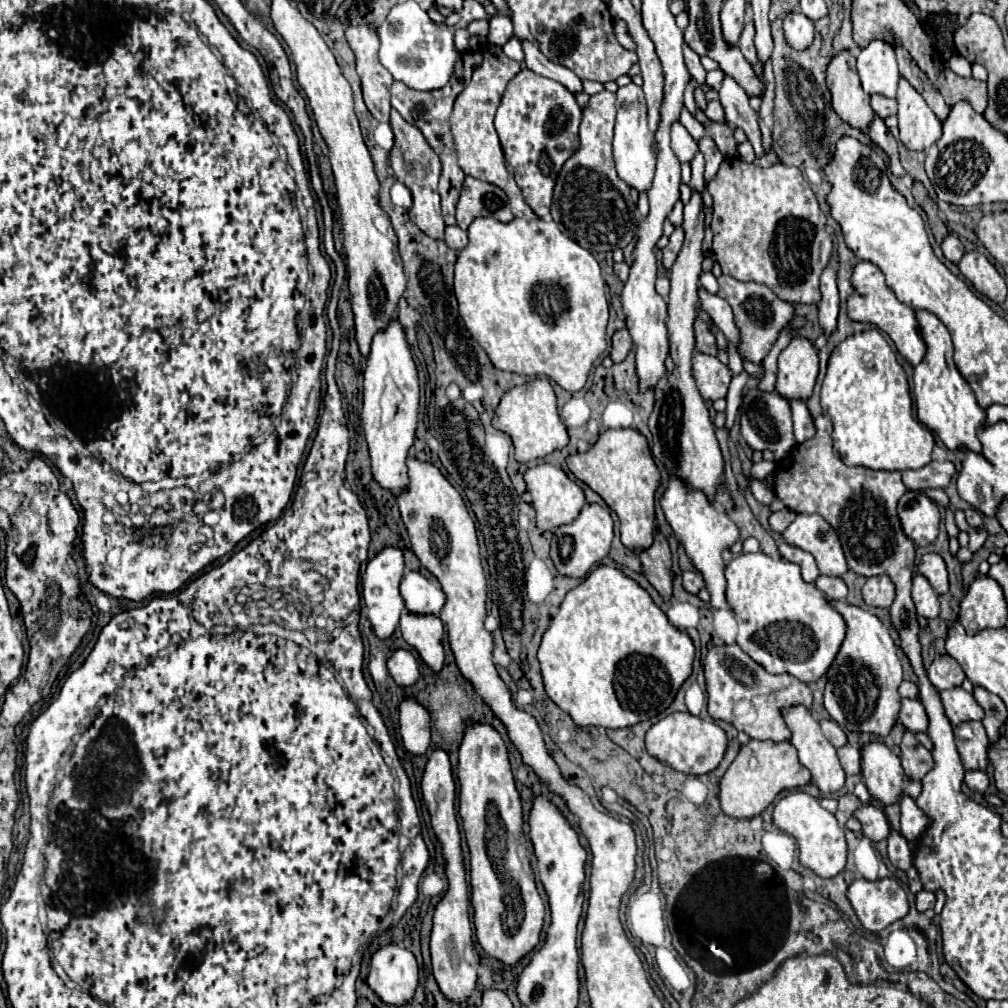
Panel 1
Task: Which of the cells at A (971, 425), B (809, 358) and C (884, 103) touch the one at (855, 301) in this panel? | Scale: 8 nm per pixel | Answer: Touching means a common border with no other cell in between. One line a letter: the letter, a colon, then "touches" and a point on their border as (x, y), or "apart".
A: touches (922, 337)
B: apart
C: apart

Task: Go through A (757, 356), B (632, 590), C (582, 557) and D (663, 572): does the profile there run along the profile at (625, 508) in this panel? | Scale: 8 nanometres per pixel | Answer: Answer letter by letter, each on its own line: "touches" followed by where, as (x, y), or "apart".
A: apart
B: apart
C: touches (611, 511)
D: touches (651, 544)

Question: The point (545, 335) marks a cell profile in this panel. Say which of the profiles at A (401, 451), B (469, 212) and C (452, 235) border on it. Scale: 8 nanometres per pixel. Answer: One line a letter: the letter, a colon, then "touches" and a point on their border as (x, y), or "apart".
A: apart
B: touches (489, 216)
C: touches (467, 242)

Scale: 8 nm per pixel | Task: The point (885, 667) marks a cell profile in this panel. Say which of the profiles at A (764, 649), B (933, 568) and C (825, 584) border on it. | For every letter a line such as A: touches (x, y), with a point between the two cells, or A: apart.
A: touches (844, 633)
B: apart
C: touches (836, 598)

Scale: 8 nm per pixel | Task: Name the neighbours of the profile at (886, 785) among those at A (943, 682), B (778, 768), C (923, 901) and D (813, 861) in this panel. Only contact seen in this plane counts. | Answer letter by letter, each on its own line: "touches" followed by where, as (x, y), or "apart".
A: apart
B: apart
C: apart
D: apart

